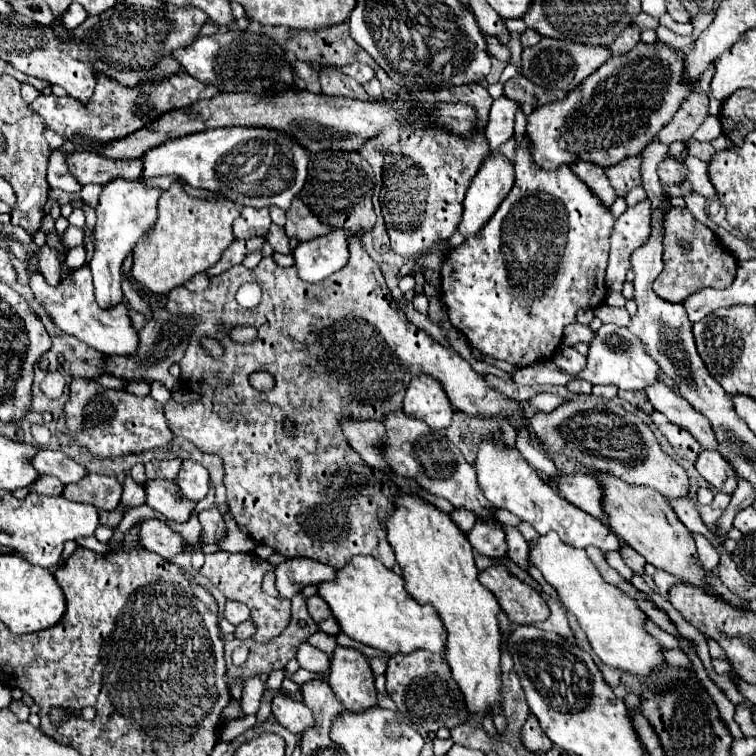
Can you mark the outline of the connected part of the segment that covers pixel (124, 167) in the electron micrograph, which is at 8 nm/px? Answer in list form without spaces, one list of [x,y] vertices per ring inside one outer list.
[[[75,151],[67,159],[71,173],[77,177],[81,185],[87,183],[99,183],[107,185],[113,179],[125,179],[135,181],[141,177],[143,161],[131,159],[131,161],[119,161],[119,159],[105,159],[97,153],[89,151]]]

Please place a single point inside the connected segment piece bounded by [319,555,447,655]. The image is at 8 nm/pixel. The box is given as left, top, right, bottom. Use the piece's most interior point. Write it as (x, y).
(370, 602)

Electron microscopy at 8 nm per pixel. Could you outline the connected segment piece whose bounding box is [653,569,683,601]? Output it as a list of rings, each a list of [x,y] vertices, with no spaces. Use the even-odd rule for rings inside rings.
[[[660,569],[656,570],[653,579],[655,581],[655,585],[659,587],[659,595],[661,595],[665,601],[669,601],[669,587],[675,587],[675,585],[683,583],[683,581],[678,577]]]

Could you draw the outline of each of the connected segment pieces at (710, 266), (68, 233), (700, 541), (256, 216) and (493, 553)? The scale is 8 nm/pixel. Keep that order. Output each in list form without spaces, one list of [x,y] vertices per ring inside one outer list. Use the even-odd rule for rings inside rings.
[[[671,207],[665,215],[665,239],[663,239],[663,263],[665,269],[653,283],[653,291],[671,301],[683,303],[689,295],[705,289],[725,289],[733,283],[737,271],[737,259],[723,247],[719,237],[703,223],[699,223],[687,207]],[[683,241],[689,243],[689,251],[683,251]]]
[[[70,225],[61,238],[63,244],[70,250],[75,246],[83,245],[84,233],[82,229]]]
[[[695,533],[693,537],[695,537],[695,543],[697,543],[697,563],[699,563],[699,567],[703,567],[707,571],[713,571],[719,565],[717,549],[703,535]]]
[[[243,207],[241,215],[233,223],[233,233],[237,239],[249,239],[255,235],[265,237],[269,233],[269,225],[271,225],[269,209]]]
[[[475,523],[475,527],[467,533],[467,539],[471,547],[487,557],[503,557],[507,555],[507,543],[505,543],[505,531],[501,523],[485,525],[485,523]]]

